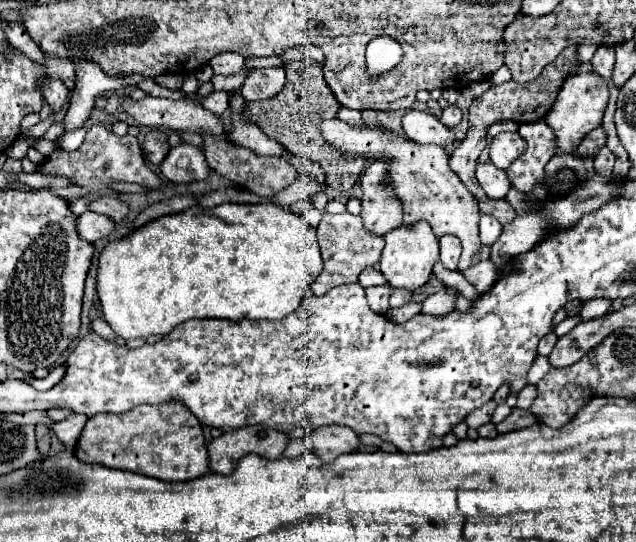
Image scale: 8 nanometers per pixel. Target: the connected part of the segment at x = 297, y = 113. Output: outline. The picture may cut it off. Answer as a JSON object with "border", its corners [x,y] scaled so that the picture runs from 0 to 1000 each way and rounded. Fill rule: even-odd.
{"border":[[[470,111],[470,114],[448,118],[448,133],[451,133],[451,151],[448,151],[445,166],[436,177],[423,181],[423,185],[395,188],[388,196],[388,214],[423,255],[445,266],[451,280],[467,284],[473,292],[486,292],[486,295],[505,303],[505,310],[514,321],[517,347],[533,351],[533,354],[549,351],[558,339],[558,332],[568,325],[568,317],[574,310],[574,292],[571,288],[542,288],[542,284],[536,284],[536,277],[524,273],[505,251],[505,244],[498,236],[498,229],[505,221],[530,218],[530,207],[536,203],[533,185],[524,177],[524,170],[511,155],[508,118],[495,114],[495,111]]]}

